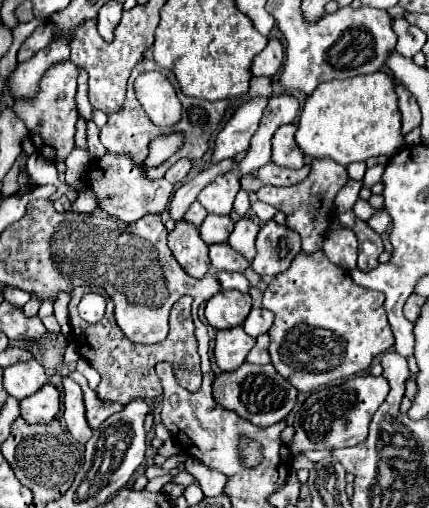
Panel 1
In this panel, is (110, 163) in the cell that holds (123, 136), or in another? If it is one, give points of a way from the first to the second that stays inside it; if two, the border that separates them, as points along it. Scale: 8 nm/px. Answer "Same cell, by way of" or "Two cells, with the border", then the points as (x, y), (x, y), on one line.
Two cells, with the border (107, 151), (115, 152), (116, 154), (126, 153), (127, 155), (130, 155), (138, 164), (144, 164)

